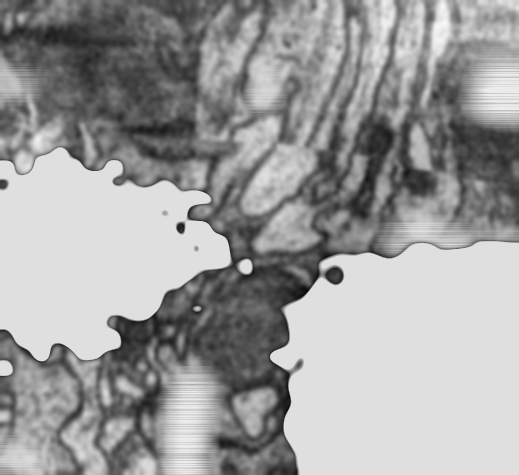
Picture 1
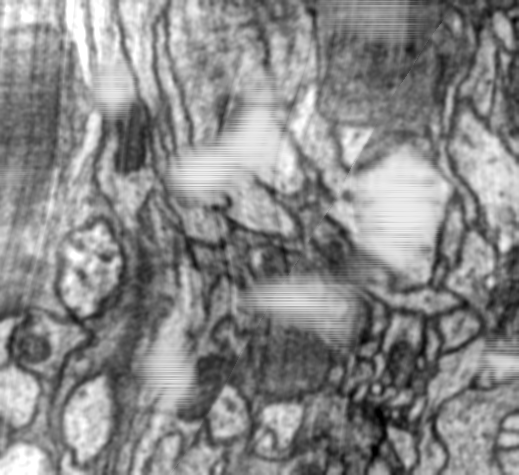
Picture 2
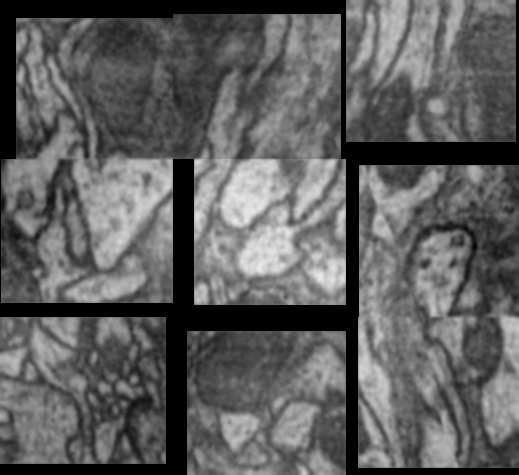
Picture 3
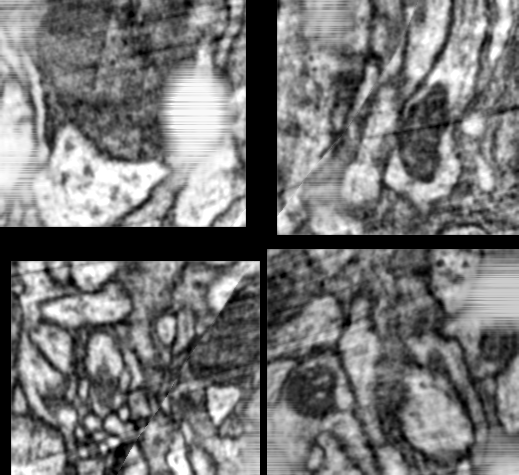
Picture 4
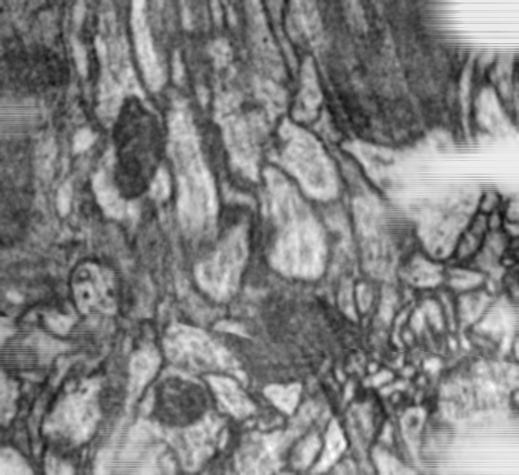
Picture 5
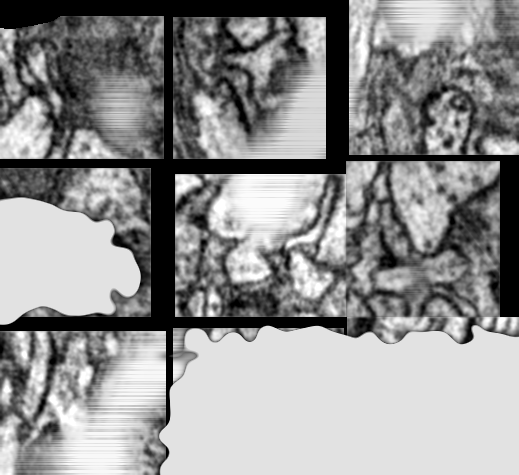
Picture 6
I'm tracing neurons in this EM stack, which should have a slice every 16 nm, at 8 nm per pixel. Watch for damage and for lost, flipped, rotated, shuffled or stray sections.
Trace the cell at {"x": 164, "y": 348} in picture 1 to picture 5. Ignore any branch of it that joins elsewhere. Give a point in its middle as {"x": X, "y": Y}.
{"x": 355, "y": 365}

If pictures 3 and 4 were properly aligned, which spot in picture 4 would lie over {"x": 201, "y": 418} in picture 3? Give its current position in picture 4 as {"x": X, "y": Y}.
{"x": 191, "y": 393}

